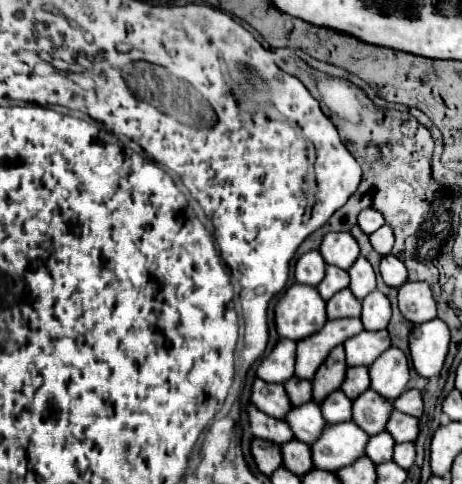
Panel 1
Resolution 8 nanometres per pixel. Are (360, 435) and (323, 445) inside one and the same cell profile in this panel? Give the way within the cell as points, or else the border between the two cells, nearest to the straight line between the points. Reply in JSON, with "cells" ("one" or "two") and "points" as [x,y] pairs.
{"cells":"one","points":[[341,441]]}

